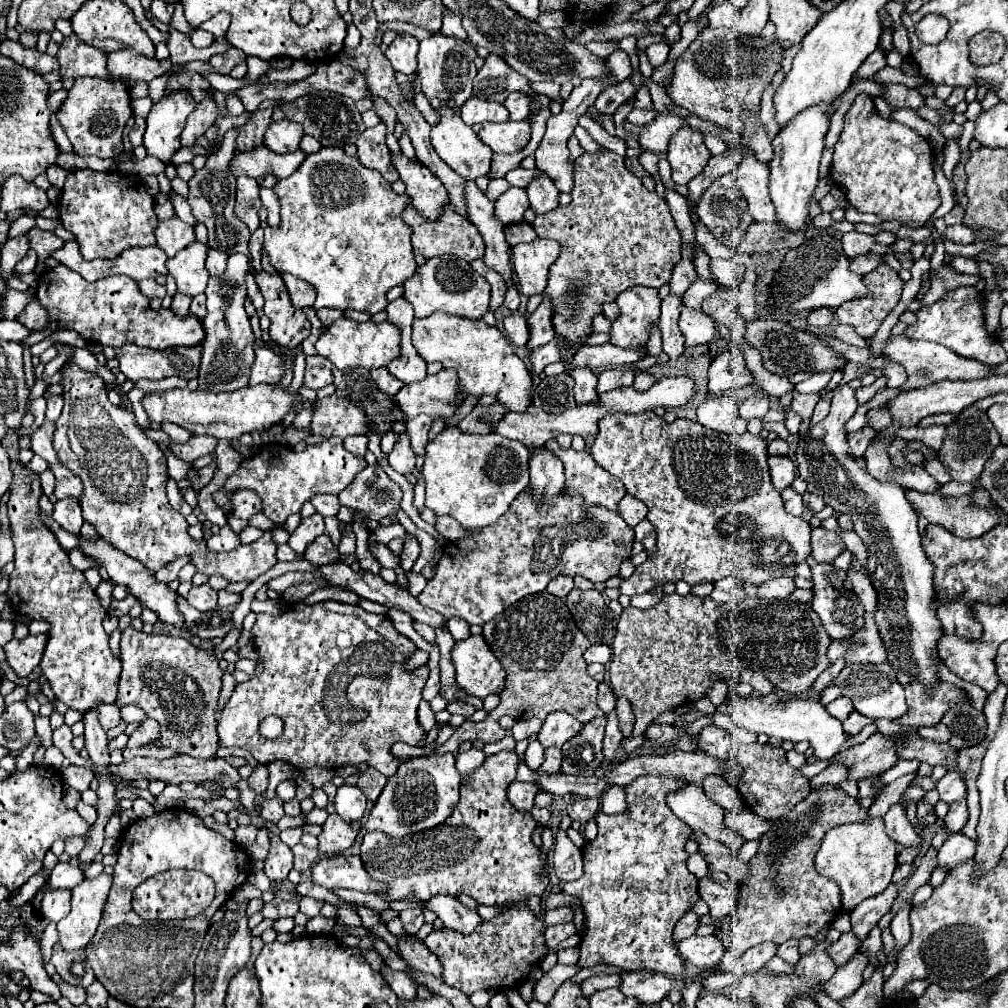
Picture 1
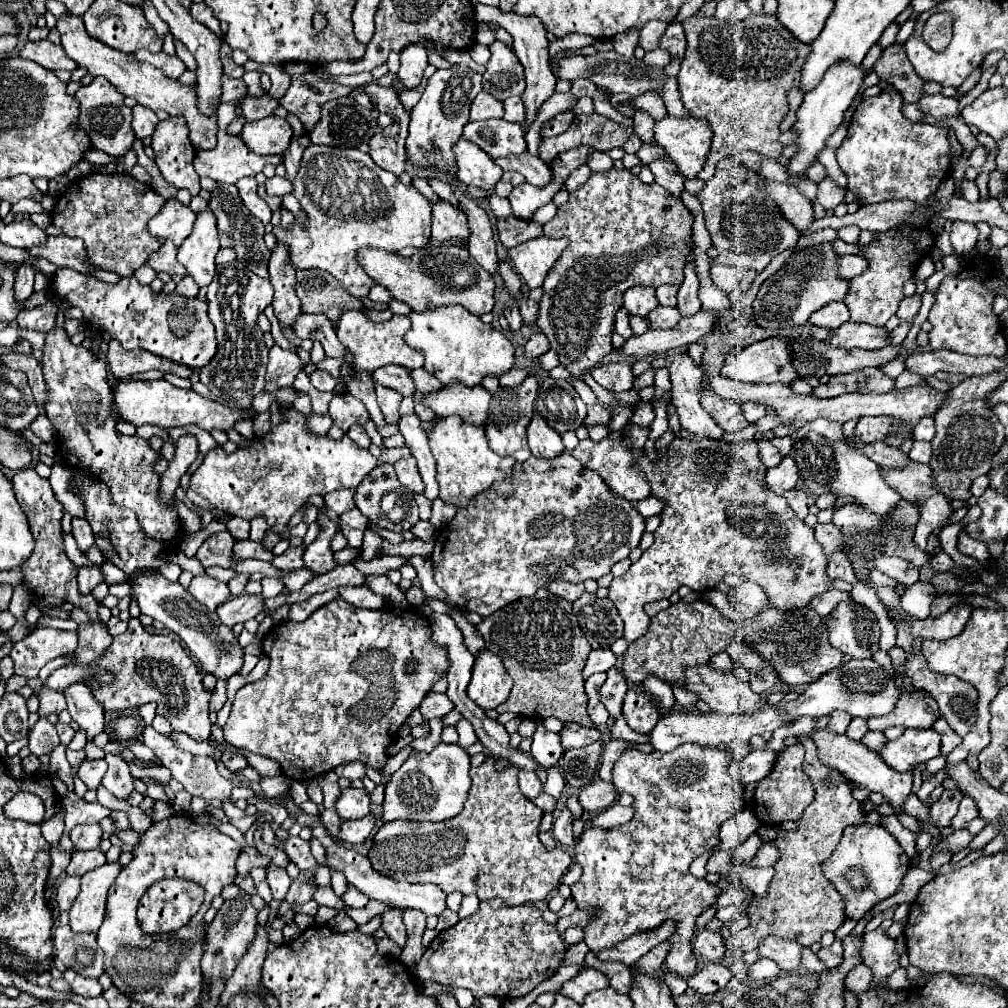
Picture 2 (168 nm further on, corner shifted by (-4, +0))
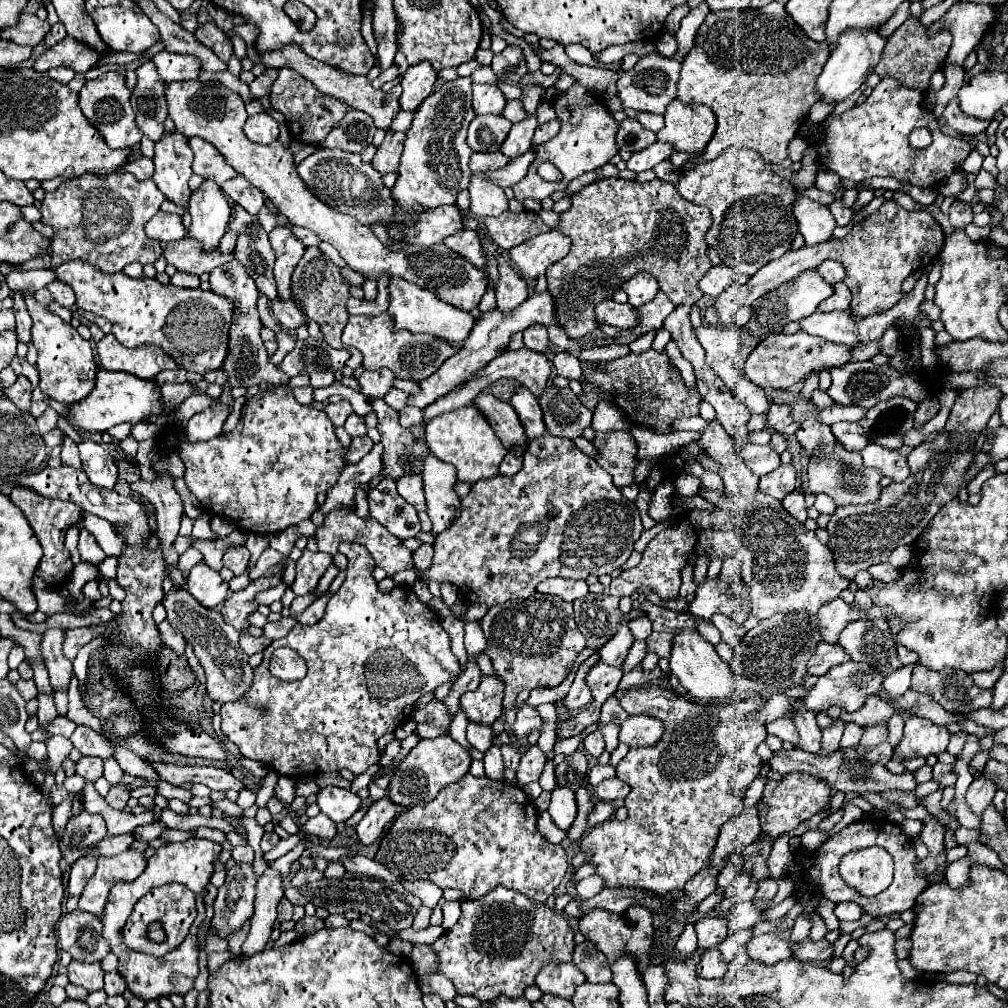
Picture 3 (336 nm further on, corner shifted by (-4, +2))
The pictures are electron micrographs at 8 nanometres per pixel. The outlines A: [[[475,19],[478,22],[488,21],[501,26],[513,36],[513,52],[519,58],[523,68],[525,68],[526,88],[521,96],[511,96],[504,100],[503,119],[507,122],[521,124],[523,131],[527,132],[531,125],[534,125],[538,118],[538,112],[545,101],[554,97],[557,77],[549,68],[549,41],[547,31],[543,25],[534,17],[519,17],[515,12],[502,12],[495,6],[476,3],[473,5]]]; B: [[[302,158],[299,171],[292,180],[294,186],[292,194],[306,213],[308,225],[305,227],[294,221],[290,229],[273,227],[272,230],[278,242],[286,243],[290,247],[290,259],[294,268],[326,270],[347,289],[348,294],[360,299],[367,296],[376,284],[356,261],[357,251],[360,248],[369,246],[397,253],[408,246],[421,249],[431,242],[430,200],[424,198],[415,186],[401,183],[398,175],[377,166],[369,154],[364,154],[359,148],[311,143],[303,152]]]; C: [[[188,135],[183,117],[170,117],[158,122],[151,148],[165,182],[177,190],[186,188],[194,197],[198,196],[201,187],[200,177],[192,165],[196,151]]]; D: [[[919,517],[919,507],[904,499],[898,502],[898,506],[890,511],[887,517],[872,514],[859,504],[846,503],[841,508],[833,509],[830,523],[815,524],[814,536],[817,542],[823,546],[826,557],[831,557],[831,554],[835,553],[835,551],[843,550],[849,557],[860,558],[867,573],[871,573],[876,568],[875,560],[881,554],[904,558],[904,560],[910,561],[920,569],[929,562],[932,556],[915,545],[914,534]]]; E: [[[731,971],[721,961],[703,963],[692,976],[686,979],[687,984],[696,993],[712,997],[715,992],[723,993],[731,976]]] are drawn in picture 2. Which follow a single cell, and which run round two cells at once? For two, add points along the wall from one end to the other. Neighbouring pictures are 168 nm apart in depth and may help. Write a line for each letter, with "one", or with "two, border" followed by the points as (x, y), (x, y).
A: two, border (520, 96), (524, 115), (522, 123)
B: one
C: one
D: two, border (830, 523), (838, 529), (842, 536), (843, 549)
E: one

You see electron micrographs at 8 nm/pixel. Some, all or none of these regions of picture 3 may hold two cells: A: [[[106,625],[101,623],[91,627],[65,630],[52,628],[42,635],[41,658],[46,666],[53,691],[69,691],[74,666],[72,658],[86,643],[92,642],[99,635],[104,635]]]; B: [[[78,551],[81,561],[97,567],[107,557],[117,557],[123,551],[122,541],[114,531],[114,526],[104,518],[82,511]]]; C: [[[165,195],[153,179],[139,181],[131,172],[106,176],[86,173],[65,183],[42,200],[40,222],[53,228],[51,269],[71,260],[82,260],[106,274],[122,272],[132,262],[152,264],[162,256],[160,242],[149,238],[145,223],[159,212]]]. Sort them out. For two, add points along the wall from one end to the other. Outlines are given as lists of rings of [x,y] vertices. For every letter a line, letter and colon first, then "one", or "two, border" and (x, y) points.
A: two, border (66, 630), (63, 633), (61, 651), (65, 656), (71, 658)
B: two, border (80, 527), (85, 527), (95, 537), (96, 542), (106, 555)
C: one

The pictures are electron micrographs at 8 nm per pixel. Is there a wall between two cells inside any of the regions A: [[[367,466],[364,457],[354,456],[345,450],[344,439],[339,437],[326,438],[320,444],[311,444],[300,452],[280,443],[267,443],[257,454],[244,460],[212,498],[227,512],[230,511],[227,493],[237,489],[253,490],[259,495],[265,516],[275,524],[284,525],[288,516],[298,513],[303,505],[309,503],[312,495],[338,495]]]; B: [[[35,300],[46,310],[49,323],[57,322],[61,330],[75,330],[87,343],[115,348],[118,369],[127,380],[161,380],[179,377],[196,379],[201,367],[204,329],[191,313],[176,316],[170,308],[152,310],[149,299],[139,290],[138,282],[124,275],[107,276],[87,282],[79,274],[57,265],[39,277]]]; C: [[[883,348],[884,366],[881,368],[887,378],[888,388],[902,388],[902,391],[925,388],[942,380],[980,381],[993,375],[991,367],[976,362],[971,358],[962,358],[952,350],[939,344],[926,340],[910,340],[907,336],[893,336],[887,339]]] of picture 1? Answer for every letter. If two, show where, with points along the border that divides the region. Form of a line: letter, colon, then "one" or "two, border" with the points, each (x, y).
A: one
B: two, border (201, 344), (155, 349), (139, 346), (132, 341), (125, 342), (115, 349)
C: two, border (884, 356), (887, 355), (894, 359), (904, 369), (907, 376), (901, 387)

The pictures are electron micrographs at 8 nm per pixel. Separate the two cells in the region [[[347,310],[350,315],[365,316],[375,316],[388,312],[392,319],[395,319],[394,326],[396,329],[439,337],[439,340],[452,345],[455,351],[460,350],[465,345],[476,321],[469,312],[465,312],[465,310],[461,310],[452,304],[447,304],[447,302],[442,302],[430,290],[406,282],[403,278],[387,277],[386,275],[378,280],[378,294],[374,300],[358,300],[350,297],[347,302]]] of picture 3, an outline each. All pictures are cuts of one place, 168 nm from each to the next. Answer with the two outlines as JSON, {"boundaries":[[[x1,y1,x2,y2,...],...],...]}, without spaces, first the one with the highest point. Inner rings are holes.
{"boundaries":[[[386,275,380,277,380,280,378,280,378,294,374,300,358,300,350,297,347,302,349,314,375,316,387,312,388,304,390,304,389,280,390,277]],[[390,277,388,291,390,293,390,304,388,304,387,312,392,319,395,319,394,326,396,329,439,337,439,340,452,345,455,351,460,350,465,345,476,321,469,312,465,312,465,310,461,310,452,304,447,304,447,302,442,302,430,290,406,282,403,278]]]}

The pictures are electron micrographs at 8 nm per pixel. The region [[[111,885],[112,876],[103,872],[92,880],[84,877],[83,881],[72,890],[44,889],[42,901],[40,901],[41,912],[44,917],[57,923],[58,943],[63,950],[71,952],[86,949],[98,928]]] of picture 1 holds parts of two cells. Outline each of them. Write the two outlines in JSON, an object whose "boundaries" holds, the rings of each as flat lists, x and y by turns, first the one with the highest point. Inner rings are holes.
{"boundaries":[[[103,872,96,878,92,878,92,880,84,877,80,884,72,888,70,911,68,911,67,916,64,916,57,923,57,932,59,933,58,943,61,944,60,946,63,950,71,952,86,949,86,946,91,942,98,928,111,885,112,876]],[[44,889,42,901,40,901,41,912,43,916,58,923,70,911,70,902,72,890,49,890]]]}

